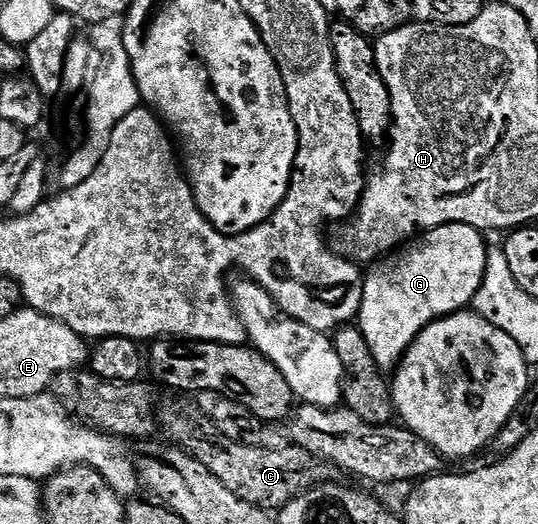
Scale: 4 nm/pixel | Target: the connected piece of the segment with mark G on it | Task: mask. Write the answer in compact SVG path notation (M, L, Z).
M460 223L441 225L426 230L409 243L385 254L365 270L356 328L364 335L368 351L372 359L376 359L379 369L393 370L406 353L406 348L416 339L416 335L424 331L424 327L428 327L442 317L463 312L473 302L476 291L480 291L480 283L484 279L486 270L488 242L482 237L485 236L470 225Z

